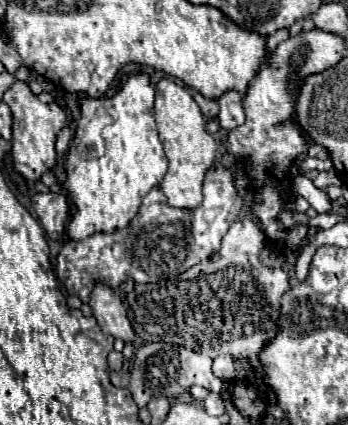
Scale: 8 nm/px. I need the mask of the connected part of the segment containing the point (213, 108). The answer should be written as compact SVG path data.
M193 93L193 99L197 101L201 113L207 117L207 119L215 119L219 115L219 103L215 99L207 99L203 97L201 93Z

